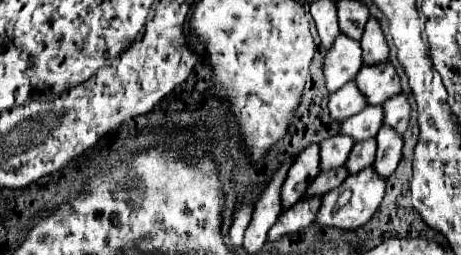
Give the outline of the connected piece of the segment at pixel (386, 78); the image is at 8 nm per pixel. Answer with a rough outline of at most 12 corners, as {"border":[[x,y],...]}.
{"border":[[391,63],[361,67],[355,83],[367,105],[401,93]]}

